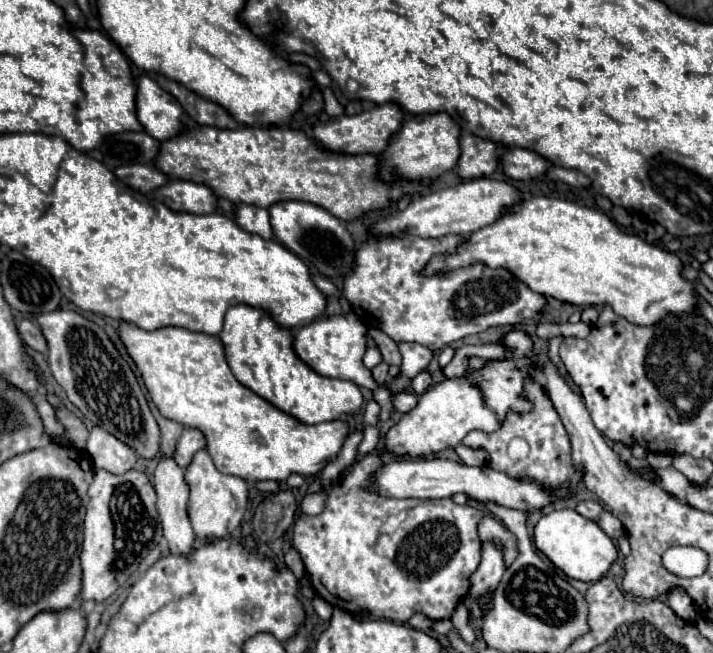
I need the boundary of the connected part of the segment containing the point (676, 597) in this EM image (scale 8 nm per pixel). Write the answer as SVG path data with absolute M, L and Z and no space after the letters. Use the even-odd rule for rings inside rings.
M681 587L669 589L667 605L675 611L675 615L679 615L687 623L693 623L697 619L697 611L693 607L693 601L691 601L691 597Z

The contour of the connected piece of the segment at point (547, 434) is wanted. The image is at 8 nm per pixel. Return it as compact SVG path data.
M529 375L523 381L521 397L531 401L533 409L527 413L509 411L503 425L493 431L469 431L463 439L463 445L471 449L485 449L489 453L489 467L501 473L507 473L513 479L531 479L543 489L551 491L563 483L577 485L583 481L583 471L575 469L571 461L571 441L569 435L547 395L547 391Z

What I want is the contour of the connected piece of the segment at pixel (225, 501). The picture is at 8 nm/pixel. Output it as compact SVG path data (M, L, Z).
M203 449L191 461L191 467L185 469L185 483L189 485L189 503L187 513L193 525L193 531L199 539L223 539L241 523L247 507L249 487L241 477L229 477L215 469L211 455Z

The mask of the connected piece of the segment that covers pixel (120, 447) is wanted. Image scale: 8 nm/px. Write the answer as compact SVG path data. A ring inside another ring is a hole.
M101 427L91 429L85 451L89 453L89 459L95 469L105 469L115 475L123 475L125 471L133 469L137 461L137 455L135 451L131 451L131 447L127 447Z

